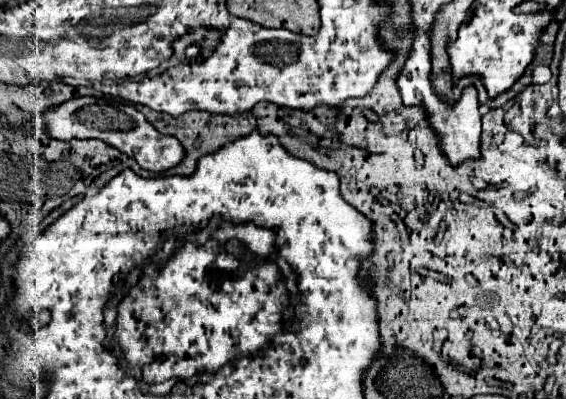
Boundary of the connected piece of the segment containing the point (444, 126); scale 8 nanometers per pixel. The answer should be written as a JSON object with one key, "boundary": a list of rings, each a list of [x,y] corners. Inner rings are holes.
{"boundary":[[[413,79],[413,105],[421,105],[429,111],[431,115],[431,123],[433,129],[439,133],[439,143],[443,153],[447,155],[447,159],[457,165],[463,159],[469,157],[479,157],[479,135],[481,135],[481,113],[479,113],[479,101],[477,101],[477,89],[473,85],[469,85],[469,91],[463,91],[461,97],[455,103],[447,103],[433,87],[433,79]]]}

